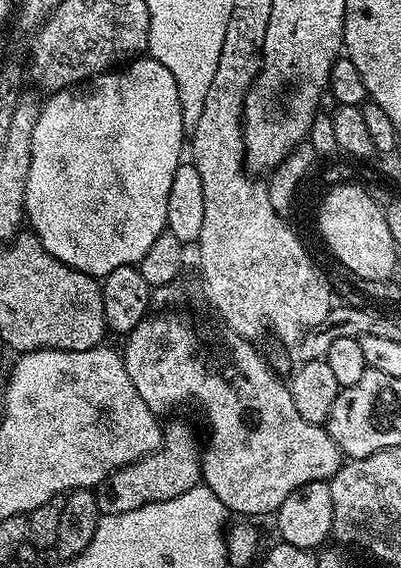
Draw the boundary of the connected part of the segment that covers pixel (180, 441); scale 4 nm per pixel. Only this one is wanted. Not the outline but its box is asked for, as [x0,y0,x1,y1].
[94,423,201,515]

